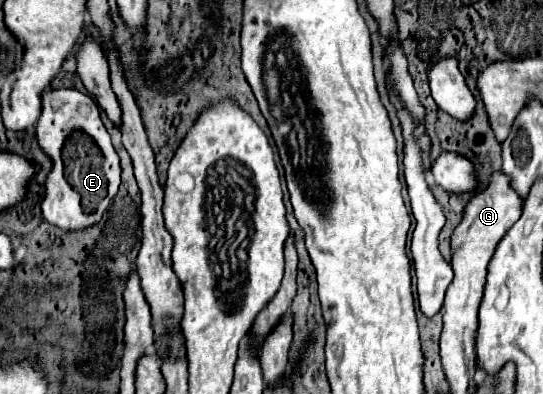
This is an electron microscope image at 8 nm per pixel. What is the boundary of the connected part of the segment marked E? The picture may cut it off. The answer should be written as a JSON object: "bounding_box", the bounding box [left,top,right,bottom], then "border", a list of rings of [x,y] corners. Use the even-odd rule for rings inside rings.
{"bounding_box":[35,88,119,232],"border":[[[61,88],[61,90],[51,90],[51,92],[43,92],[43,112],[41,118],[37,122],[35,128],[37,140],[41,144],[41,148],[53,158],[55,166],[51,170],[51,174],[47,176],[47,190],[45,190],[45,198],[41,202],[41,210],[43,210],[43,218],[65,230],[65,232],[77,232],[77,230],[85,230],[95,226],[101,218],[103,212],[109,208],[109,204],[113,202],[117,188],[119,188],[119,156],[111,144],[111,138],[101,122],[99,116],[99,106],[95,104],[95,100],[75,88]]]}

